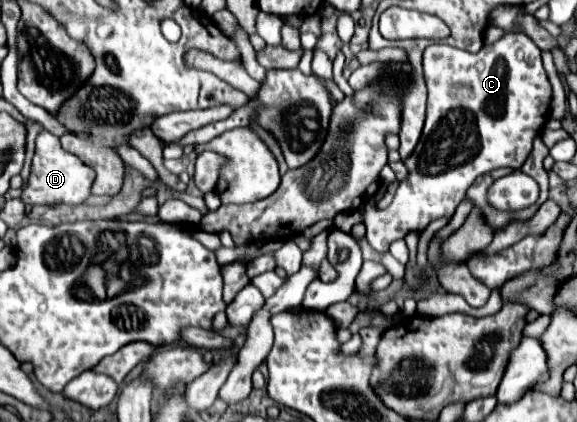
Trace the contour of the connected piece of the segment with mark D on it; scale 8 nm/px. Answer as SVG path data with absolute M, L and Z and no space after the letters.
M43 131L37 137L37 151L33 157L33 167L31 167L31 177L27 187L23 189L21 199L25 205L81 205L91 197L91 187L93 187L95 171L85 165L77 155L65 151L59 143L59 137L51 135L49 131Z

